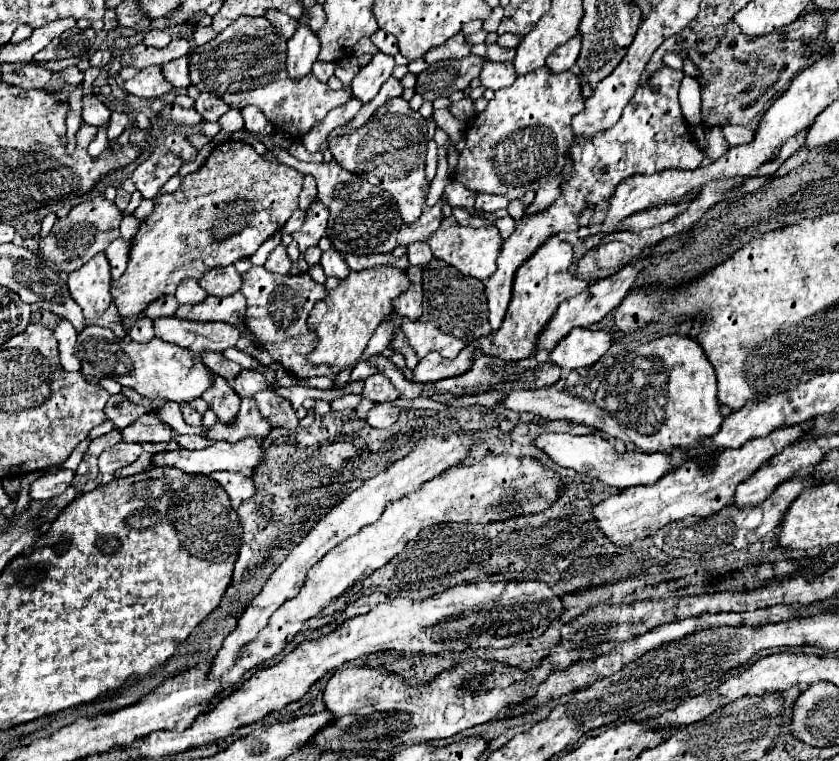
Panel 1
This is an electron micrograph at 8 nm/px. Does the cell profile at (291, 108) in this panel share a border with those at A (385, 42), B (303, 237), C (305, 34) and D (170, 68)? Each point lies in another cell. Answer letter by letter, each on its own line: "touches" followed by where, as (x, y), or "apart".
A: apart
B: apart
C: touches (285, 66)
D: touches (188, 69)

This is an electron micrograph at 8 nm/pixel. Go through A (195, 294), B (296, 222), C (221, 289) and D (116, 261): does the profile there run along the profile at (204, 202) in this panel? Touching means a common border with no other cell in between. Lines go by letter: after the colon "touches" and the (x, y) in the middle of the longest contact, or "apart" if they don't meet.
A: touches (183, 280)
B: touches (288, 218)
C: touches (215, 267)
D: touches (126, 265)

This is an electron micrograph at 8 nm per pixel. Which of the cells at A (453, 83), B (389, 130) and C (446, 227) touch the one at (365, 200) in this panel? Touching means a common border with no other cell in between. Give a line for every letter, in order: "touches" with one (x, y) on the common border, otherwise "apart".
A: apart
B: touches (372, 184)
C: apart

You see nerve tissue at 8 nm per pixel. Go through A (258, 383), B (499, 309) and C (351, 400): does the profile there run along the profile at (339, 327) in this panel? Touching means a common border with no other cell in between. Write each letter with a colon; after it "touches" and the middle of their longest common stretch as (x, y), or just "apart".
A: apart
B: apart
C: apart

